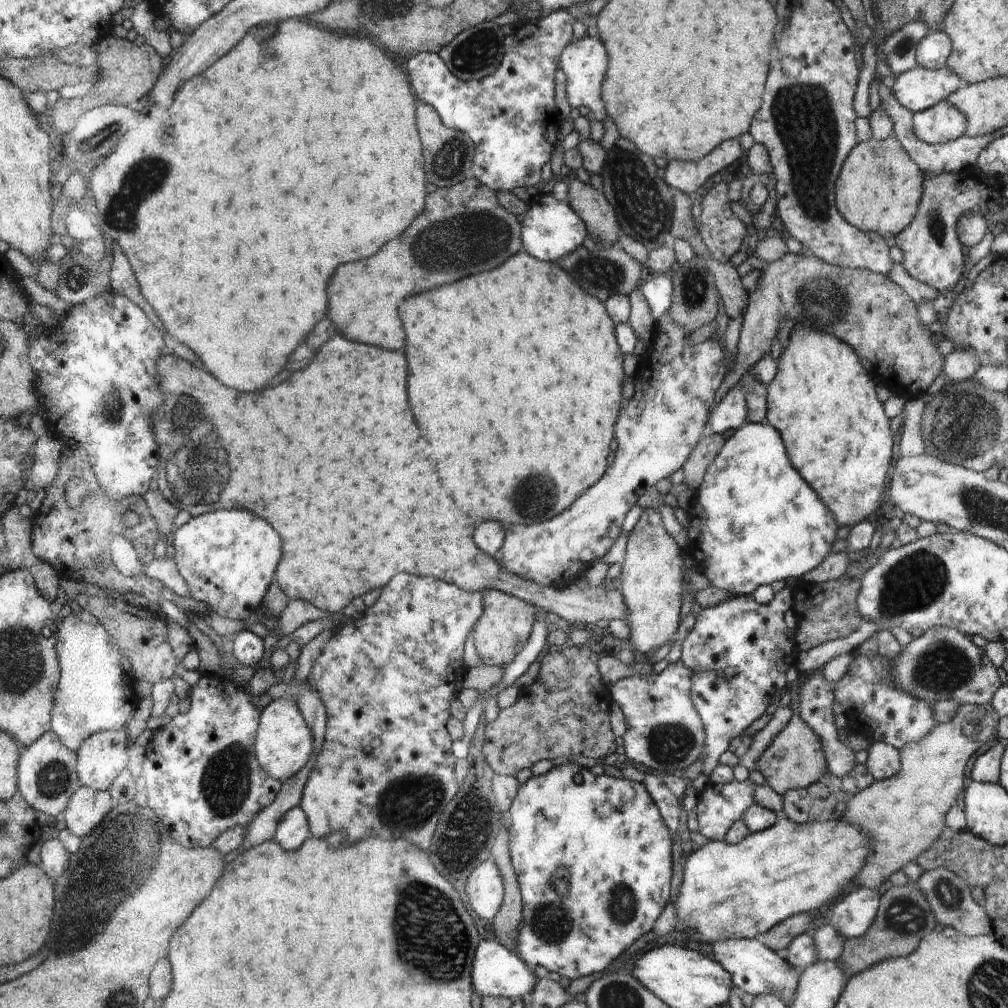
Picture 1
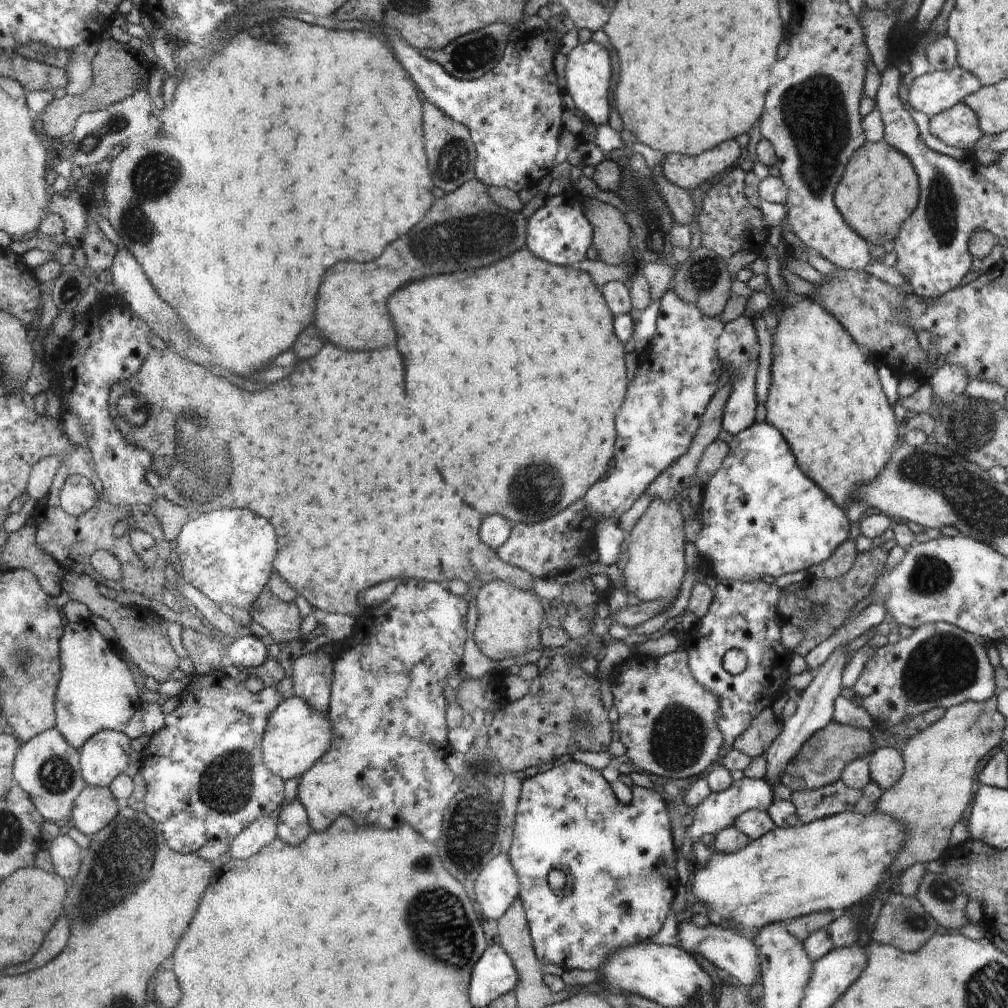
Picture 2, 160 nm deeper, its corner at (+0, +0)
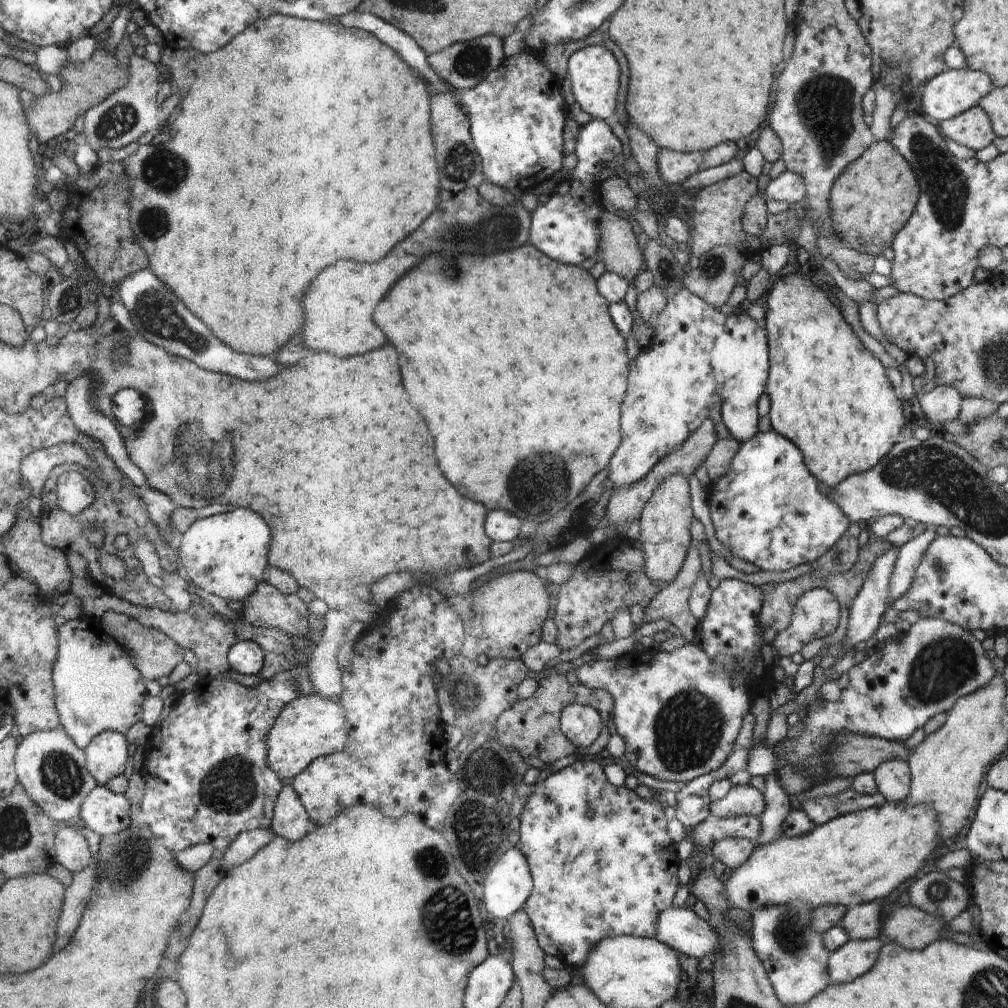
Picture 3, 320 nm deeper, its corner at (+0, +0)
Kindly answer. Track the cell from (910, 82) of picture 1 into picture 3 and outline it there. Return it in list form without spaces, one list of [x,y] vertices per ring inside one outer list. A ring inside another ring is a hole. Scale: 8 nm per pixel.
[[[968,67],[960,70],[948,69],[925,84],[920,112],[935,124],[939,124],[978,105],[980,99],[993,88],[992,81],[985,72],[973,71]]]

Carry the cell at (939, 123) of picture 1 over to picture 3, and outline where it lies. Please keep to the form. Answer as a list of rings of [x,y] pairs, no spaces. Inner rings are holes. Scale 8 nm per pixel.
[[[976,105],[947,121],[936,124],[940,133],[954,142],[979,151],[997,137],[991,120],[980,105]]]

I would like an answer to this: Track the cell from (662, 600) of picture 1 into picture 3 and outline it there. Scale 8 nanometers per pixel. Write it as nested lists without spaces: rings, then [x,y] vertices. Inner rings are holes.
[[[682,473],[668,476],[659,484],[650,502],[644,507],[640,519],[641,533],[638,542],[647,556],[647,575],[660,584],[670,584],[683,568],[687,560],[686,552],[690,546],[690,524],[692,524],[692,508],[690,508],[690,490],[688,480]]]

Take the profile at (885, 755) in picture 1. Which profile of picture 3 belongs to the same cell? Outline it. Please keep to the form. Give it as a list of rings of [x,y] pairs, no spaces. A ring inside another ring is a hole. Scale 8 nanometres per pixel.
[[[894,759],[883,762],[872,773],[886,801],[904,802],[911,789],[911,772],[906,761]]]

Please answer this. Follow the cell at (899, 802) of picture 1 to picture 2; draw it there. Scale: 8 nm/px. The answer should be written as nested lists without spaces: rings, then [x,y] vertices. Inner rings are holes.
[[[996,695],[984,702],[964,701],[945,709],[939,721],[902,746],[904,774],[892,788],[883,791],[877,804],[877,811],[898,819],[907,830],[905,845],[895,856],[888,875],[900,874],[917,862],[929,863],[944,856],[952,829],[975,794],[972,788],[978,762],[1003,741],[1004,719],[997,709]]]

